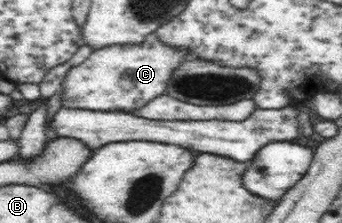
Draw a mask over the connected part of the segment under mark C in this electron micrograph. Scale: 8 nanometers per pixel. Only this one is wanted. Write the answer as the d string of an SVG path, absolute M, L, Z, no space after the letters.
M155 33L149 34L139 45L103 46L67 72L61 84L61 106L100 112L133 112L165 94L172 72L187 56L189 54L184 49L163 45Z

